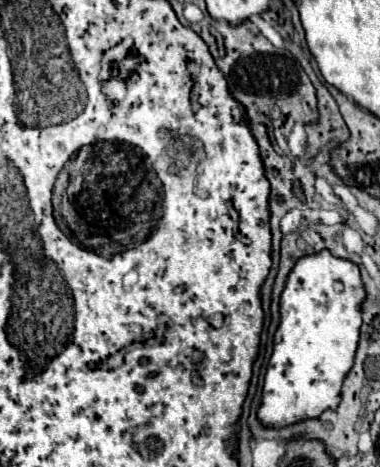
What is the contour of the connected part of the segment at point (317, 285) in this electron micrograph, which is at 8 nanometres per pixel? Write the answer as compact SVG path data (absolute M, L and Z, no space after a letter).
M323 250L315 256L305 256L295 264L281 294L281 324L273 338L275 346L265 374L263 402L257 414L265 426L287 426L303 418L317 418L327 408L337 408L343 380L353 366L355 350L359 344L359 308L363 300L363 282L359 268L353 262L335 258L329 250Z

